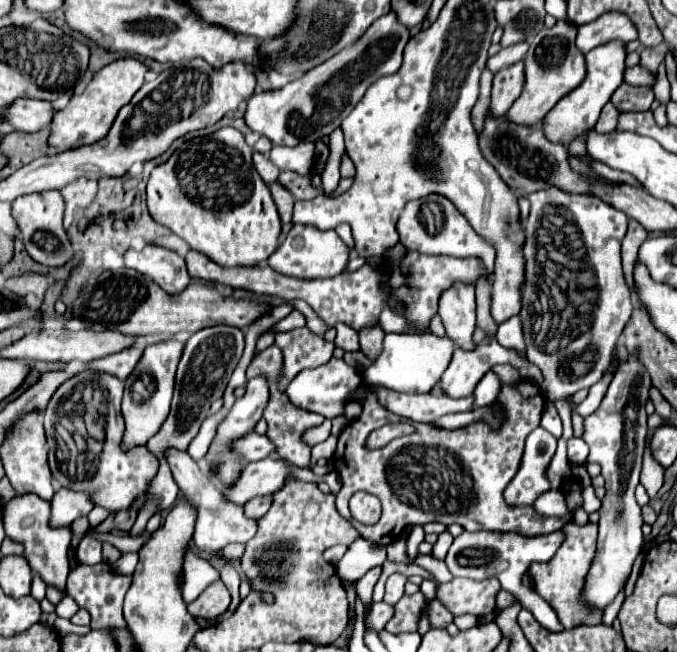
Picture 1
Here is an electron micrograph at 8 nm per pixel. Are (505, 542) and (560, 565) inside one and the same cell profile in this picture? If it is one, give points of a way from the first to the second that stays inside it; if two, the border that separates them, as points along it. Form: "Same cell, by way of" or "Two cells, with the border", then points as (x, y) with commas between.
Two cells, with the border (529, 572), (529, 568), (533, 564), (547, 563), (552, 560), (556, 551), (565, 541), (565, 533), (562, 530)

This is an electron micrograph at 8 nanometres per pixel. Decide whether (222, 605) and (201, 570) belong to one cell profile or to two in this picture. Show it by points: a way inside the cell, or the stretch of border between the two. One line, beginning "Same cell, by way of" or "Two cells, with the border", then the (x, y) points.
Two cells, with the border (187, 604), (197, 599), (208, 585), (212, 585), (214, 581), (220, 580)

